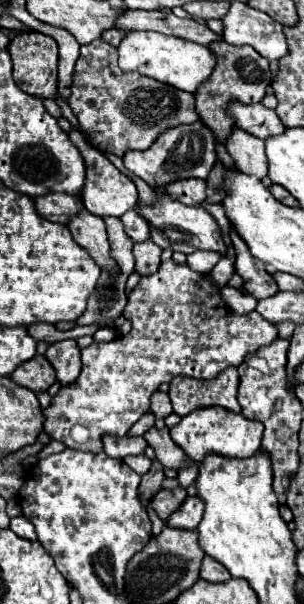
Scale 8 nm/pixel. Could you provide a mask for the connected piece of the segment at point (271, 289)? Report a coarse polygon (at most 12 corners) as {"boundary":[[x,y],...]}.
{"boundary":[[234,231],[236,273],[244,291],[256,299],[278,293],[264,263],[250,255],[246,243]]}

